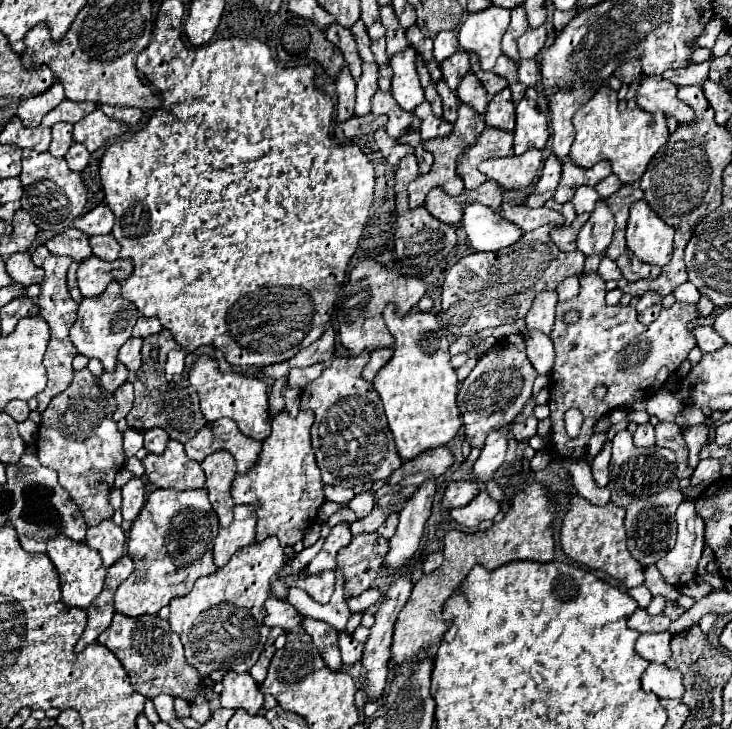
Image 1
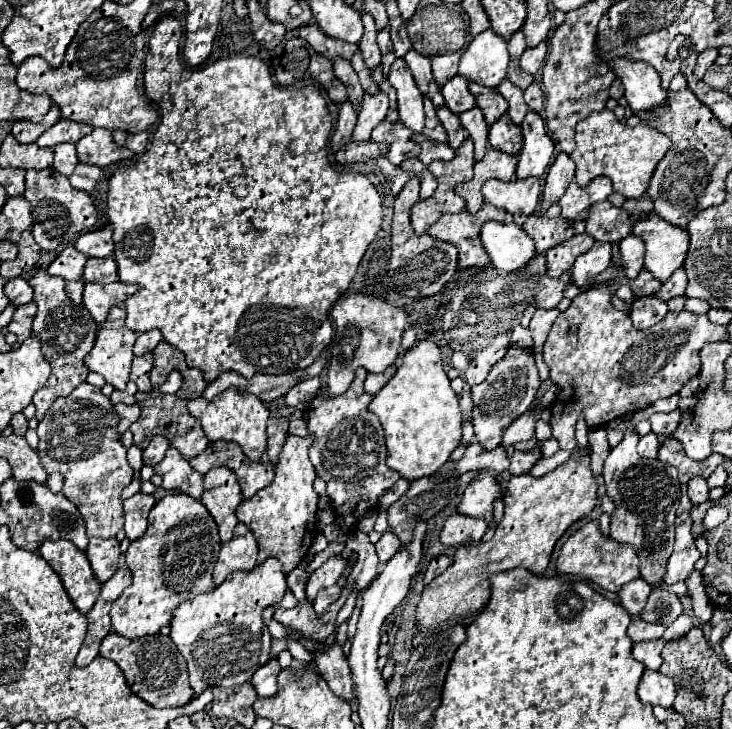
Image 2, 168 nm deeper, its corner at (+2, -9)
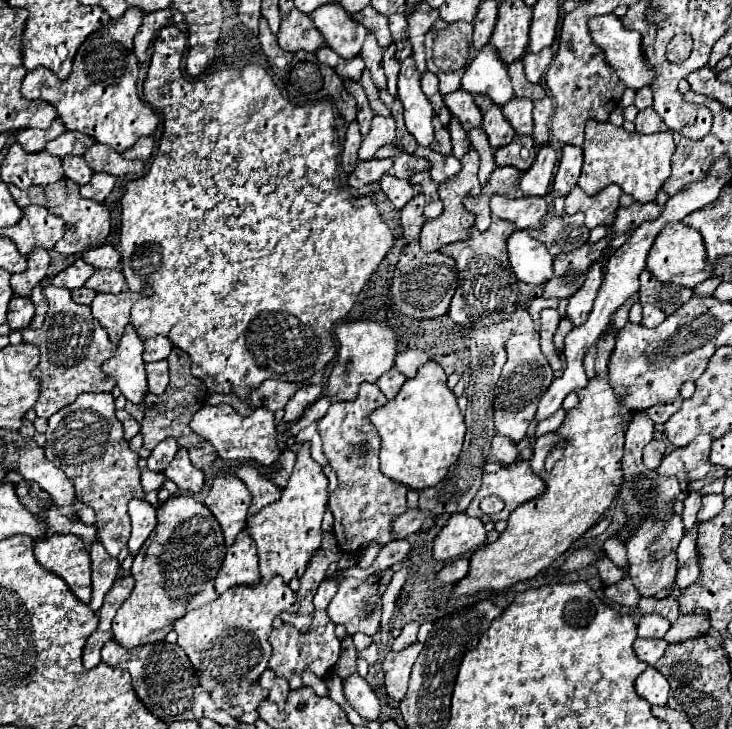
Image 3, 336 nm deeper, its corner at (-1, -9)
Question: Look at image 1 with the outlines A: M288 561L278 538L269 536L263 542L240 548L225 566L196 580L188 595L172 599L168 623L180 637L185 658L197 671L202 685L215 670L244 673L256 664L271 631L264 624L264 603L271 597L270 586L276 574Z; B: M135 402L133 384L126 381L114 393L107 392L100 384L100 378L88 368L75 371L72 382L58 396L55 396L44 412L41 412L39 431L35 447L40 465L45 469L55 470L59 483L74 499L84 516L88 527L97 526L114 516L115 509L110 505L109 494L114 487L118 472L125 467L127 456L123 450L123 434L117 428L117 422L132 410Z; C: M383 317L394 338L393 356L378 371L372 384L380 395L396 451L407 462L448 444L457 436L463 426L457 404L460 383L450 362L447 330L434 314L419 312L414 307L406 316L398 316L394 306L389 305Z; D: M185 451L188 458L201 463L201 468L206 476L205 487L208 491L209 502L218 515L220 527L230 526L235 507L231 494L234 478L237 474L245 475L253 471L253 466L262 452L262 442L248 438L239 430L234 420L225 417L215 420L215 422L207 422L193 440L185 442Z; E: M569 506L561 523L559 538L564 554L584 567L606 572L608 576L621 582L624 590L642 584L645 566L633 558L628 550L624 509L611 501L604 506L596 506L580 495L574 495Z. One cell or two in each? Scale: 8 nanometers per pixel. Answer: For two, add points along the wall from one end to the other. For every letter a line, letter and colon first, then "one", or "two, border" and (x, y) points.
A: one
B: two, border (114, 393), (116, 408), (112, 416), (116, 422)
C: one
D: two, border (201, 463), (214, 451), (223, 449), (233, 457), (237, 473)
E: one

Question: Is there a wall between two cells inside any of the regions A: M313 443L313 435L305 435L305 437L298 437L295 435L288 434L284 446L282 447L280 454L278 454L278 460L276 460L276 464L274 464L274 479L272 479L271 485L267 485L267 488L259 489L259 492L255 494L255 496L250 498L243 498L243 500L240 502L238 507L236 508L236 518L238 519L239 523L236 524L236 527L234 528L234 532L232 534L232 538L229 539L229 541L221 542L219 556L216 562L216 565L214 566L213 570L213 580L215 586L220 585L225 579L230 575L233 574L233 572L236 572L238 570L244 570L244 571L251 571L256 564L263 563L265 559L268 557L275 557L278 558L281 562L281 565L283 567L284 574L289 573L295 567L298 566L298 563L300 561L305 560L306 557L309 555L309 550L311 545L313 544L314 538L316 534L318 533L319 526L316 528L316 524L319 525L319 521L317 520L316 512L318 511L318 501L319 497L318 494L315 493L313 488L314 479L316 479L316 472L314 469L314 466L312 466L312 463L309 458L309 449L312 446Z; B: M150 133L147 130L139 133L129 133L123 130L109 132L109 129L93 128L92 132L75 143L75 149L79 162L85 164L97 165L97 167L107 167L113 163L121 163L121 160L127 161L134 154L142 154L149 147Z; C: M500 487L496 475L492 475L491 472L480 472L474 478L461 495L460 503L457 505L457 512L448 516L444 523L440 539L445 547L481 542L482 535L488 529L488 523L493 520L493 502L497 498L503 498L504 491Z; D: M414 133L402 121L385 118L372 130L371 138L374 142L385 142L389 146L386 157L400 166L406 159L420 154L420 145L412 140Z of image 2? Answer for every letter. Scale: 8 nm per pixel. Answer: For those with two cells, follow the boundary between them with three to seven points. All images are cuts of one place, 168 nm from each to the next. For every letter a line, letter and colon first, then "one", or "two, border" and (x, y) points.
A: two, border (239, 522), (241, 521), (247, 526), (256, 541), (257, 563)
B: two, border (113, 132), (112, 137), (117, 142), (127, 146), (135, 153)
C: two, border (456, 512), (484, 518), (488, 522)
D: one

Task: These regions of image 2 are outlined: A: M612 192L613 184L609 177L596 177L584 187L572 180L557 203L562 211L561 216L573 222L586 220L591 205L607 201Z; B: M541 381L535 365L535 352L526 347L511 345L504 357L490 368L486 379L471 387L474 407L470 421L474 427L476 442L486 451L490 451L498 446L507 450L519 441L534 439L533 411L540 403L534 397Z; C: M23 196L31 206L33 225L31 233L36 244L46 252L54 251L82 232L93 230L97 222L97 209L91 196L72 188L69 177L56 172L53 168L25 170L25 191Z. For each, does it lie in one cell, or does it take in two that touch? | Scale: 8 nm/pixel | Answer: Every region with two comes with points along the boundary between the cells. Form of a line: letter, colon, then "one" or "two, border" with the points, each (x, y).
A: one
B: two, border (535, 400), (525, 412), (518, 416), (503, 431), (500, 445)
C: one

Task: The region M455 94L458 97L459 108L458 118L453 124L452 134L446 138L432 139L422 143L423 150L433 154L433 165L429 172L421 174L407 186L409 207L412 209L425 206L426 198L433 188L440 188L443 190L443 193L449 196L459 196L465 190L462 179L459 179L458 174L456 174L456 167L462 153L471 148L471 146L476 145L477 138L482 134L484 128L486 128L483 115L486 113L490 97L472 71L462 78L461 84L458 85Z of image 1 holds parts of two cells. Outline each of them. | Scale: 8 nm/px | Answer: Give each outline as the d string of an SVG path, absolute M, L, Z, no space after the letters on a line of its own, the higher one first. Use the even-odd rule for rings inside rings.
M472 71L462 78L455 94L459 103L470 105L473 108L475 115L484 115L486 113L490 97Z
M459 103L458 118L453 124L453 132L450 136L442 139L432 139L422 143L423 150L433 154L433 165L426 174L421 174L416 180L413 180L407 186L407 196L409 196L409 207L418 208L425 206L426 198L433 188L440 188L443 193L449 196L459 196L465 190L462 179L456 174L456 167L462 153L471 146L475 146L477 138L486 128L483 115L475 115L470 105Z

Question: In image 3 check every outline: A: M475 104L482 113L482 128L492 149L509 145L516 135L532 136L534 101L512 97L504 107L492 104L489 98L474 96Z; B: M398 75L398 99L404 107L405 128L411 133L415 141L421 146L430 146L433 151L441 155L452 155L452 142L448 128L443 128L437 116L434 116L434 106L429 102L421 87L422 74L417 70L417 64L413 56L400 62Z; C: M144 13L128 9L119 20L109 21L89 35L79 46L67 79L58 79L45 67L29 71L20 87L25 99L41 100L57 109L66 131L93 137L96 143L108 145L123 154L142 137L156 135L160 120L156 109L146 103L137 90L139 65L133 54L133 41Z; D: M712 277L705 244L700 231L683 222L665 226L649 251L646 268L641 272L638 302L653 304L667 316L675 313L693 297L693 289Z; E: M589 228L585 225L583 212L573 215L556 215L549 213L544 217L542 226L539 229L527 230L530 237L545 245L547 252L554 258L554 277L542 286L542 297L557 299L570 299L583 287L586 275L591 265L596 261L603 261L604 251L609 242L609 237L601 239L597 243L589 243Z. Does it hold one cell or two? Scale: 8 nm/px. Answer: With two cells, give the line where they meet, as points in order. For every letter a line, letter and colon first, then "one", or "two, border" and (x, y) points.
A: two, border (502, 108), (501, 111), (504, 119), (516, 134)
B: two, border (434, 116), (431, 120), (434, 138), (430, 145)
C: one
D: two, border (646, 267), (658, 280), (682, 284), (692, 290)
E: two, border (587, 242), (571, 252), (560, 252), (553, 257)

